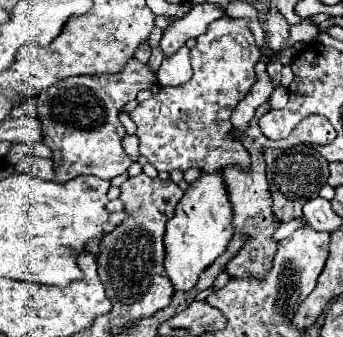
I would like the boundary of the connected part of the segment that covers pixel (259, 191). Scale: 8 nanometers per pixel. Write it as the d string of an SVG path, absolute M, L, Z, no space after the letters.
M261 105L259 111L255 111L255 117L251 119L249 127L247 127L247 137L245 139L251 139L247 145L247 149L251 149L255 155L253 155L253 167L251 167L251 173L249 175L243 175L239 167L225 167L221 173L223 173L223 183L225 183L225 189L229 193L229 201L231 201L231 209L233 209L233 229L237 235L243 235L245 237L245 245L237 251L237 255L225 265L225 273L229 277L257 277L257 279L265 279L273 267L273 255L277 251L277 241L273 241L273 233L277 231L277 227L281 223L277 223L277 217L273 215L273 209L271 209L271 193L267 189L267 181L265 181L265 165L261 163L261 151L265 147L289 147L289 145L297 145L297 143L303 143L303 141L269 141L257 121L263 113L269 111L269 105Z

